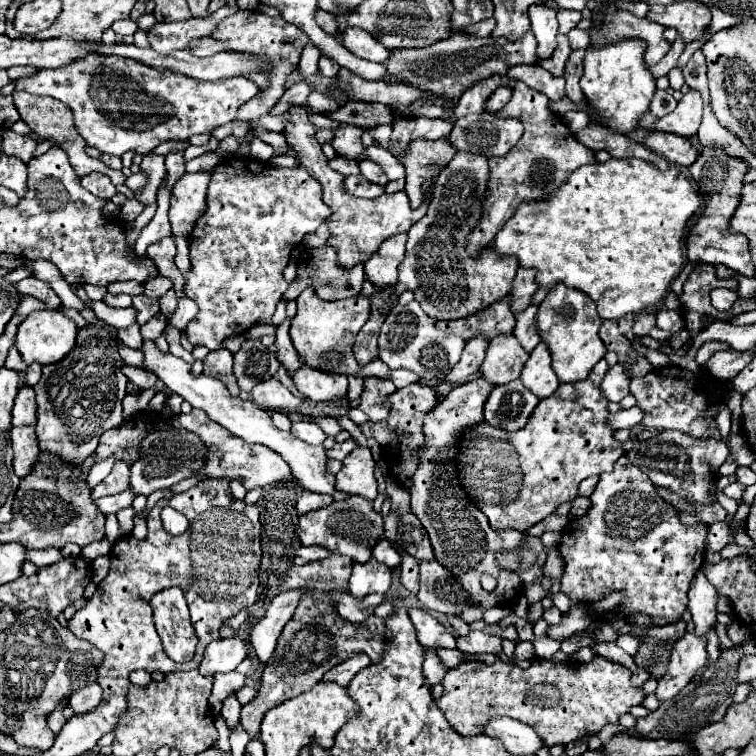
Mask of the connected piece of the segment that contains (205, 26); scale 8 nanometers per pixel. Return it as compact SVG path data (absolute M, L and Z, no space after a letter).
M225 3L223 7L219 7L215 13L207 15L205 19L191 17L191 19L179 21L179 23L157 23L149 31L149 43L159 53L191 49L189 47L191 41L199 41L199 37L209 37L225 17L235 15L237 11L239 11L237 5Z

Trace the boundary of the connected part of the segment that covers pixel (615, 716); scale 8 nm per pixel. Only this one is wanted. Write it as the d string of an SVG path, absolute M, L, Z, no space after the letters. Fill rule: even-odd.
M599 655L589 663L533 659L527 669L509 665L499 657L493 665L467 661L449 669L441 683L445 691L437 705L459 735L481 735L489 717L507 715L533 727L547 749L595 735L605 725L617 725L623 713L633 705L643 705L647 697L641 687L633 687L627 667Z

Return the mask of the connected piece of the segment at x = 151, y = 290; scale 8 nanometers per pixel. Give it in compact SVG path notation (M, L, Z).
M155 277L155 279L149 279L145 285L143 285L143 293L147 297L153 297L153 299L159 299L161 295L165 295L169 289L171 289L171 279L167 277Z

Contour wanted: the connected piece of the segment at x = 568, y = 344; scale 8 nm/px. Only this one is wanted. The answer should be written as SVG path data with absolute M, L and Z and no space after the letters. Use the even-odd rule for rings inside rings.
M557 283L545 301L539 305L537 313L537 329L541 339L549 345L553 357L553 371L561 383L573 383L587 379L593 365L603 359L605 345L599 337L599 325L603 319L597 315L597 303L591 301L583 291L571 289L563 283Z

